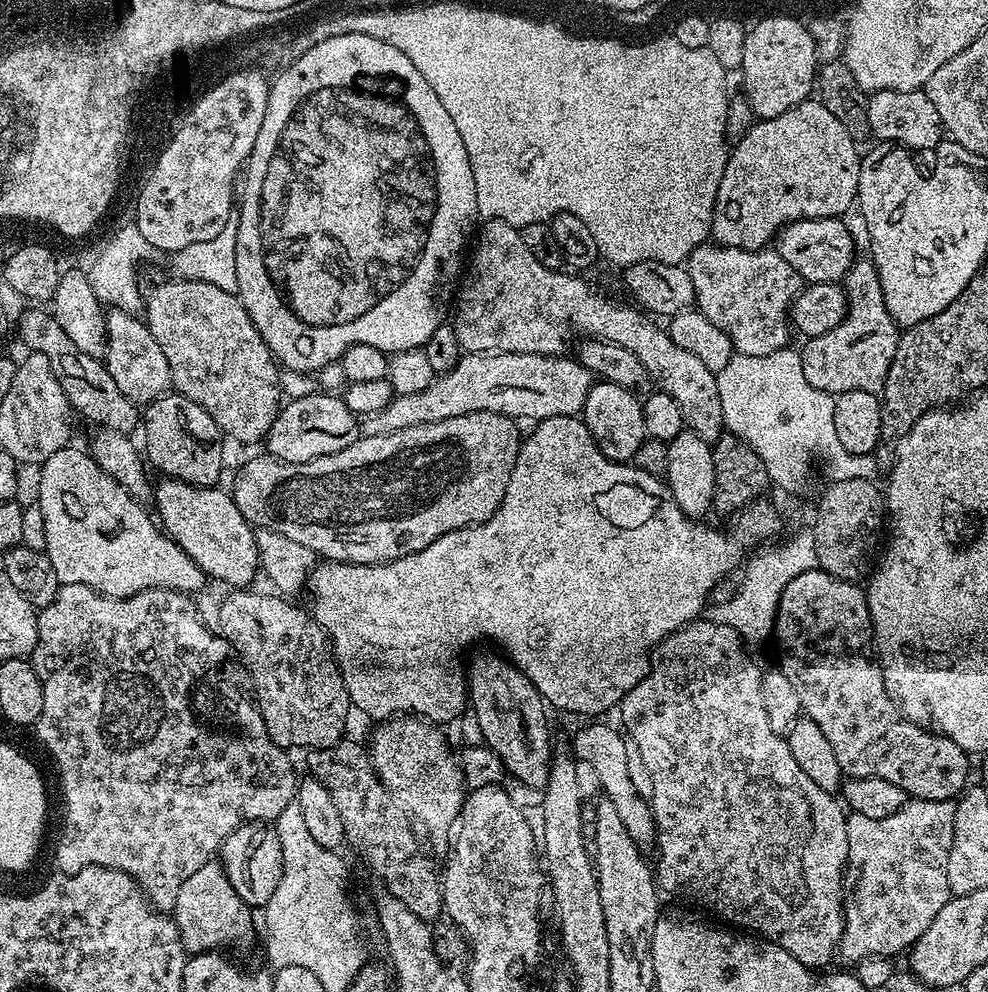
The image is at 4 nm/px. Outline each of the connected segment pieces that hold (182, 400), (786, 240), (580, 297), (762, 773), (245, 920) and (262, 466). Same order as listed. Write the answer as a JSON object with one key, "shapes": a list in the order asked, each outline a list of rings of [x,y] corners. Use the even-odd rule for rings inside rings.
{"shapes":[[[[165,394],[153,400],[142,412],[142,452],[147,463],[157,468],[164,478],[183,480],[195,488],[215,488],[224,472],[224,443],[226,437],[218,422],[190,398],[179,394]]],[[[827,216],[817,220],[799,220],[788,224],[774,241],[774,250],[794,270],[798,270],[801,281],[808,284],[834,284],[843,281],[848,268],[857,259],[856,244],[848,233],[845,221]]],[[[501,220],[483,221],[479,225],[474,247],[471,249],[470,259],[466,264],[466,271],[459,281],[458,299],[454,304],[454,312],[456,308],[454,327],[461,349],[465,353],[521,352],[522,354],[558,356],[565,351],[564,339],[571,334],[573,328],[574,331],[581,332],[581,337],[617,344],[630,350],[630,354],[637,356],[638,362],[642,362],[644,369],[650,373],[654,384],[656,380],[655,387],[661,392],[670,394],[670,398],[678,402],[678,410],[682,410],[682,418],[687,431],[698,434],[698,438],[709,442],[715,442],[717,438],[725,435],[722,401],[716,381],[717,373],[710,371],[697,355],[682,350],[682,347],[671,340],[667,331],[661,326],[659,328],[656,325],[659,323],[645,315],[639,307],[631,303],[628,303],[629,305],[615,304],[610,297],[603,296],[598,289],[591,288],[586,281],[579,280],[576,276],[579,275],[542,266],[542,262],[538,262],[538,258],[534,258],[534,254],[526,250],[526,242],[522,242],[519,228]]],[[[697,618],[697,619],[695,619],[695,620],[693,620],[693,621],[692,621],[692,623],[691,623],[691,624],[683,624],[683,626],[681,626],[681,627],[680,627],[680,629],[679,629],[679,630],[677,630],[677,631],[676,631],[676,632],[672,632],[672,633],[670,633],[670,634],[669,634],[669,636],[667,636],[667,637],[666,637],[666,639],[664,639],[664,640],[663,640],[663,642],[661,642],[661,643],[660,643],[660,644],[658,644],[658,645],[656,645],[656,647],[655,647],[655,648],[653,648],[653,650],[652,650],[652,655],[651,655],[651,657],[650,657],[650,667],[649,667],[649,669],[648,669],[648,672],[647,672],[647,674],[646,674],[646,675],[644,675],[644,677],[643,677],[643,678],[642,678],[642,682],[638,682],[638,686],[634,686],[634,690],[630,690],[630,691],[629,691],[629,692],[627,692],[627,694],[626,694],[626,695],[624,695],[624,698],[623,698],[623,700],[621,700],[621,701],[620,701],[620,703],[619,703],[619,705],[618,705],[618,713],[619,713],[619,712],[620,712],[620,720],[621,720],[621,722],[622,722],[622,723],[624,723],[624,726],[623,726],[623,725],[622,725],[622,728],[623,728],[623,731],[624,731],[624,732],[625,732],[625,733],[626,733],[626,736],[627,736],[627,739],[629,739],[629,740],[632,740],[632,741],[633,741],[633,742],[634,742],[634,746],[638,746],[638,750],[639,750],[639,751],[640,751],[640,753],[641,753],[641,754],[642,754],[642,762],[646,762],[646,770],[650,770],[650,778],[651,778],[651,779],[652,779],[652,780],[653,780],[653,782],[654,782],[654,794],[653,794],[653,795],[652,795],[652,796],[651,796],[651,797],[650,797],[650,805],[651,805],[651,810],[652,810],[652,814],[653,814],[653,818],[654,818],[654,820],[655,820],[655,839],[654,839],[654,847],[655,847],[655,846],[656,846],[656,848],[657,848],[657,850],[658,850],[658,851],[660,851],[660,857],[658,857],[658,858],[657,858],[657,860],[656,860],[656,864],[655,864],[655,860],[654,860],[654,879],[655,879],[655,881],[656,881],[656,883],[657,883],[657,885],[658,885],[658,888],[659,888],[659,891],[660,891],[660,892],[661,892],[661,893],[664,893],[664,892],[673,892],[673,894],[674,894],[674,895],[676,895],[676,896],[681,896],[681,898],[682,898],[682,899],[684,899],[684,900],[689,900],[689,902],[690,902],[690,903],[692,903],[692,904],[697,904],[697,906],[698,906],[698,907],[700,907],[700,908],[705,908],[705,910],[706,910],[706,911],[708,911],[708,912],[713,912],[713,914],[714,914],[714,915],[716,915],[716,916],[717,916],[717,918],[716,918],[716,917],[715,917],[715,919],[716,919],[716,920],[717,920],[717,921],[720,921],[720,922],[723,922],[723,923],[724,923],[724,924],[725,924],[725,925],[728,925],[728,926],[735,926],[735,927],[736,927],[736,928],[737,928],[737,929],[740,929],[740,930],[747,930],[747,931],[748,931],[748,932],[749,932],[749,933],[752,933],[752,934],[755,934],[755,935],[756,935],[756,936],[757,936],[757,937],[760,937],[760,938],[763,938],[763,939],[766,939],[766,940],[768,940],[768,941],[769,941],[769,942],[771,942],[771,944],[777,944],[777,945],[778,945],[778,946],[782,946],[782,950],[786,950],[786,954],[790,954],[790,955],[791,955],[791,956],[793,956],[793,957],[794,957],[794,958],[798,958],[798,962],[802,962],[802,963],[803,963],[803,964],[805,964],[805,966],[806,966],[806,967],[807,967],[807,968],[811,968],[811,969],[813,969],[813,970],[820,970],[820,969],[823,969],[823,968],[824,968],[824,967],[825,967],[825,966],[828,966],[828,965],[824,965],[824,966],[823,966],[823,964],[828,964],[828,963],[830,963],[830,962],[831,962],[831,960],[832,960],[832,956],[833,956],[833,960],[834,960],[834,957],[835,957],[835,956],[836,956],[836,955],[837,955],[837,952],[838,952],[838,949],[839,949],[839,946],[840,946],[840,939],[841,939],[841,938],[842,938],[842,934],[843,934],[843,933],[844,933],[844,913],[843,913],[843,911],[844,911],[844,906],[845,906],[845,903],[846,903],[846,865],[847,865],[847,863],[848,863],[848,816],[847,816],[847,815],[846,815],[846,808],[845,808],[845,805],[844,805],[844,804],[843,804],[843,803],[841,803],[841,801],[840,801],[840,800],[839,800],[839,799],[837,799],[837,797],[836,797],[836,796],[835,796],[835,795],[833,795],[833,793],[830,793],[830,792],[827,792],[827,791],[826,791],[826,790],[822,790],[822,786],[817,786],[817,784],[816,784],[816,783],[814,783],[814,781],[812,781],[812,780],[811,780],[811,778],[809,778],[809,776],[808,776],[808,775],[807,775],[807,774],[806,774],[806,773],[805,773],[805,772],[803,772],[803,770],[802,770],[802,766],[798,766],[798,762],[794,762],[794,754],[790,754],[790,746],[789,746],[789,745],[788,745],[788,742],[787,742],[787,739],[785,739],[785,737],[783,737],[783,736],[779,736],[779,735],[778,735],[778,734],[776,734],[776,733],[774,733],[774,731],[773,731],[773,729],[772,729],[772,728],[771,728],[771,727],[770,727],[770,723],[769,723],[769,719],[768,719],[768,718],[767,718],[767,714],[766,714],[766,710],[764,710],[764,709],[763,709],[763,698],[762,698],[762,682],[763,682],[763,675],[762,675],[762,668],[759,668],[759,666],[758,666],[758,665],[756,665],[756,664],[755,664],[755,662],[754,662],[754,661],[752,661],[752,660],[751,660],[751,658],[750,658],[750,657],[748,657],[748,653],[750,653],[750,652],[749,652],[749,649],[748,649],[748,648],[747,648],[747,647],[746,647],[746,645],[745,645],[745,643],[744,643],[744,642],[743,642],[743,640],[741,640],[741,638],[740,638],[740,636],[739,636],[739,635],[738,635],[738,634],[737,634],[737,633],[736,633],[736,632],[735,632],[735,630],[733,630],[733,629],[731,629],[731,628],[730,628],[730,626],[726,626],[726,625],[720,625],[720,624],[719,624],[719,623],[718,623],[718,622],[712,622],[712,621],[708,621],[708,620],[705,620],[705,619],[703,619],[703,618]]],[[[209,862],[202,870],[194,870],[194,874],[182,882],[182,890],[178,890],[174,919],[185,953],[228,950],[224,948],[231,944],[246,943],[252,936],[252,916],[253,909],[244,904],[234,886],[230,886],[230,878],[226,878],[224,865],[219,862]]],[[[471,412],[458,418],[446,418],[442,422],[410,426],[406,430],[398,430],[385,436],[364,434],[350,446],[346,446],[346,450],[338,450],[334,454],[326,454],[322,458],[314,458],[301,464],[287,464],[267,454],[252,456],[241,466],[236,481],[233,482],[232,488],[230,487],[230,495],[249,524],[256,528],[268,528],[278,534],[286,534],[286,538],[306,546],[325,561],[342,564],[387,564],[389,560],[397,560],[406,554],[414,554],[430,546],[430,542],[442,538],[442,534],[450,534],[459,528],[468,528],[471,524],[485,524],[496,513],[506,494],[506,486],[510,486],[510,474],[520,453],[522,432],[516,429],[516,424],[517,421],[510,416],[493,412]]]]}

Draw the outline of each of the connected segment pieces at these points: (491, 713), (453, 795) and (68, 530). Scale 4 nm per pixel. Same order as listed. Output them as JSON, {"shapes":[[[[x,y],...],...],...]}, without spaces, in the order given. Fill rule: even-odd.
{"shapes":[[[[492,652],[474,657],[472,665],[467,665],[470,711],[478,718],[484,744],[497,755],[503,771],[528,788],[543,790],[548,785],[554,751],[554,739],[548,733],[548,716],[544,713],[546,705],[524,672],[519,672],[503,655]]],[[[401,714],[393,719],[385,720],[375,725],[376,733],[370,743],[372,765],[388,791],[392,793],[404,811],[421,829],[428,831],[428,836],[434,843],[440,844],[449,839],[450,833],[457,826],[460,811],[463,809],[466,797],[466,785],[457,757],[452,754],[448,740],[443,736],[439,727],[433,726],[423,718],[411,714]]],[[[69,446],[58,450],[58,454],[50,454],[50,458],[46,458],[43,464],[39,465],[38,472],[40,472],[40,497],[38,497],[38,503],[42,510],[42,518],[46,518],[46,546],[44,552],[48,557],[50,566],[54,566],[54,574],[58,574],[61,584],[90,586],[95,592],[103,592],[106,596],[133,596],[147,588],[173,588],[175,592],[185,594],[193,594],[192,592],[199,590],[200,580],[202,581],[200,567],[170,537],[161,531],[157,521],[150,514],[150,517],[148,517],[141,501],[134,499],[123,486],[118,482],[114,482],[114,478],[107,476],[98,466],[96,459],[85,449],[83,452],[80,448]]]]}

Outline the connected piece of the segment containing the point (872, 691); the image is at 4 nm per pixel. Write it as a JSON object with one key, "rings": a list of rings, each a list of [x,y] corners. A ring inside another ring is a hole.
{"rings":[[[819,567],[806,570],[805,573],[798,574],[784,590],[782,590],[781,600],[778,602],[774,641],[780,647],[780,663],[778,669],[786,676],[786,679],[794,686],[795,693],[801,703],[801,713],[807,719],[818,722],[818,727],[822,729],[822,734],[829,740],[830,746],[834,746],[834,755],[838,758],[838,766],[845,777],[853,780],[862,778],[886,778],[886,782],[894,782],[894,786],[902,786],[902,790],[908,793],[909,797],[917,800],[956,800],[969,787],[968,781],[968,760],[969,753],[958,746],[949,736],[939,736],[936,732],[918,726],[914,722],[905,720],[896,703],[890,698],[890,694],[884,685],[884,672],[880,668],[880,661],[874,655],[874,637],[872,635],[872,619],[868,609],[868,593],[859,583],[850,580],[839,580],[834,578],[829,572],[821,572]]]}

